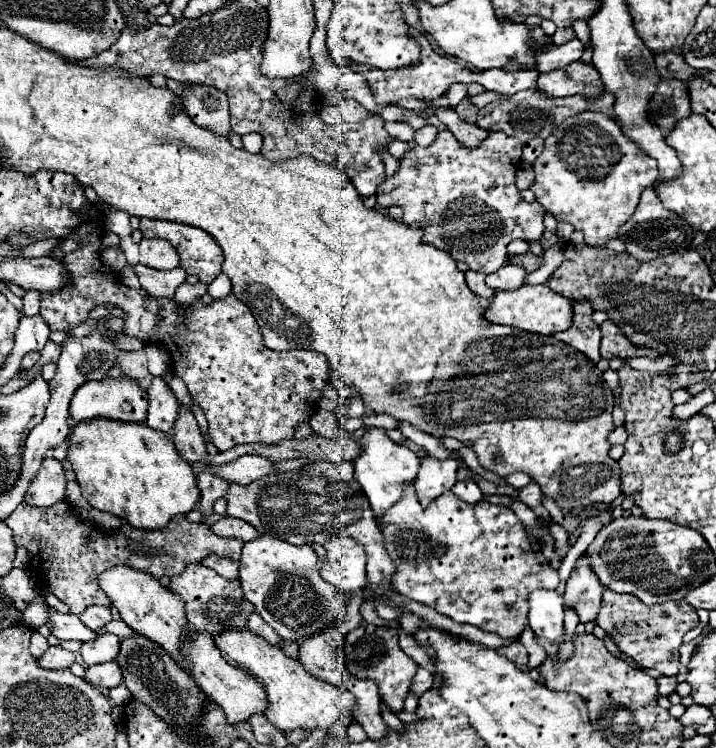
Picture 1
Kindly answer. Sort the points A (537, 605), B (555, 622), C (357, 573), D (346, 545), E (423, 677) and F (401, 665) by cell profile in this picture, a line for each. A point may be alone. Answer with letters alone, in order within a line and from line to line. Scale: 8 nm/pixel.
A B
C D
E
F

